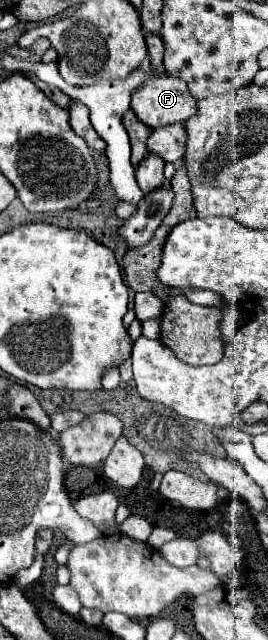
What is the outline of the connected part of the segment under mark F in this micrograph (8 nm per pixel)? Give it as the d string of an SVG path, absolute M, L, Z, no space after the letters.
M161 73L133 93L131 109L147 127L159 129L191 119L197 113L197 99L191 97L185 81Z

